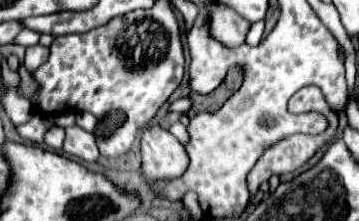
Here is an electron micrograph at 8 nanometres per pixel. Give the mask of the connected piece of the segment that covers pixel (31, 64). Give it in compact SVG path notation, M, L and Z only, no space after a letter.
M33 45L33 47L27 47L25 51L25 67L27 71L35 71L39 65L43 65L49 57L49 47L43 47L43 45Z

